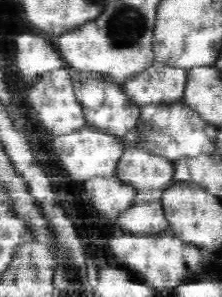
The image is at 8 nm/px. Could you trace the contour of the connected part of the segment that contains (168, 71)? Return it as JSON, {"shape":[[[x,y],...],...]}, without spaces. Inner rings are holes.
{"shape":[[[154,61],[148,69],[123,83],[126,94],[139,106],[178,103],[184,97],[188,70]]]}

